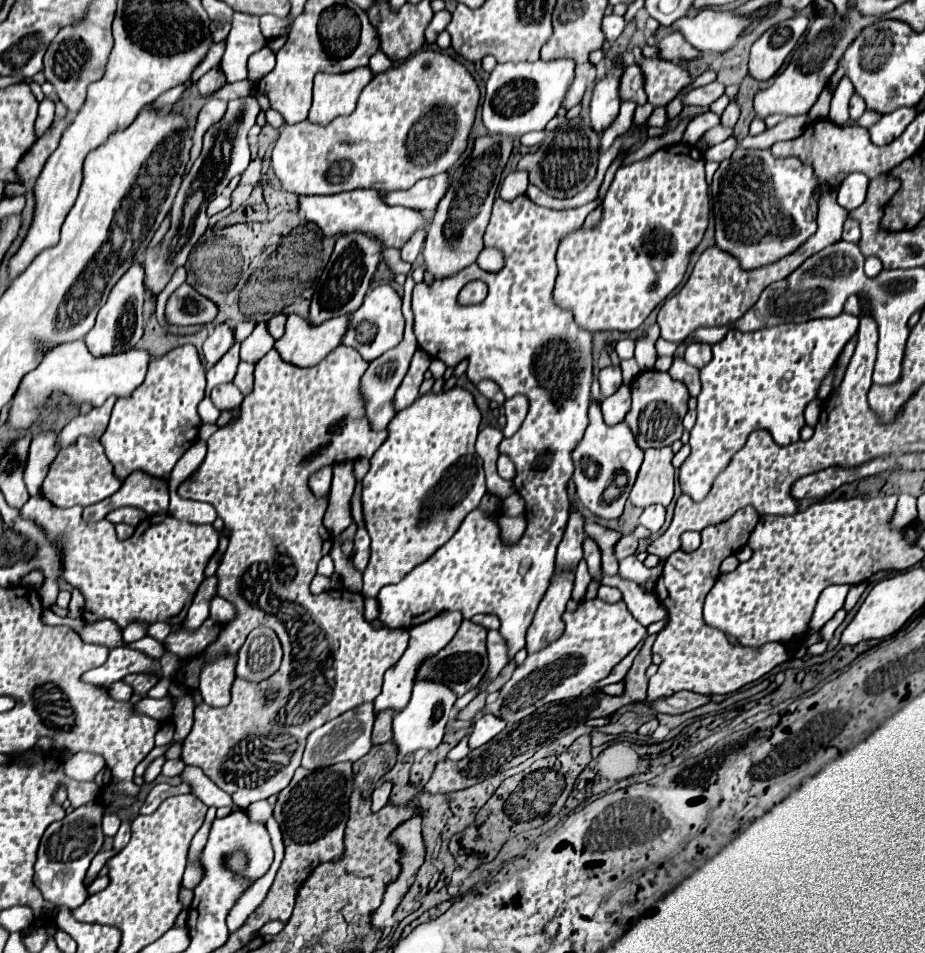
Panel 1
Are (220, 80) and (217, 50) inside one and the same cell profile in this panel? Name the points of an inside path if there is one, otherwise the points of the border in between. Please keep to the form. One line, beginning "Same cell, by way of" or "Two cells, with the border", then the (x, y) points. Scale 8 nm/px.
Two cells, with the border (199, 79), (202, 76), (204, 76), (211, 68), (214, 68), (215, 66), (219, 65)

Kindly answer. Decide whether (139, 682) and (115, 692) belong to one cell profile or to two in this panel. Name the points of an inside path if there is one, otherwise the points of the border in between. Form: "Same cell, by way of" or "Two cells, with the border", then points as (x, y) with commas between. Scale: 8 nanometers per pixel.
Two cells, with the border (122, 680), (126, 685), (129, 685), (129, 688), (131, 688), (132, 693)

